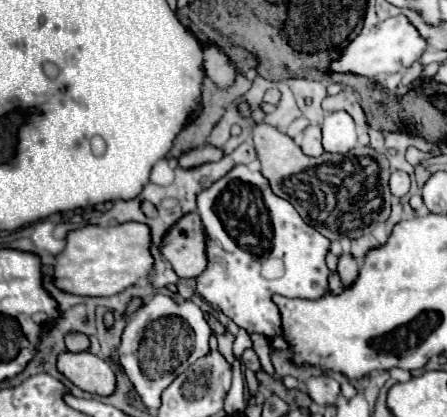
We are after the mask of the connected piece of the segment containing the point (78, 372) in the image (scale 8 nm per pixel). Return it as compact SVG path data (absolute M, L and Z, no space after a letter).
M65 352L57 360L59 372L69 378L77 388L97 394L97 396L109 396L117 388L115 372L113 368L99 356L91 352Z

